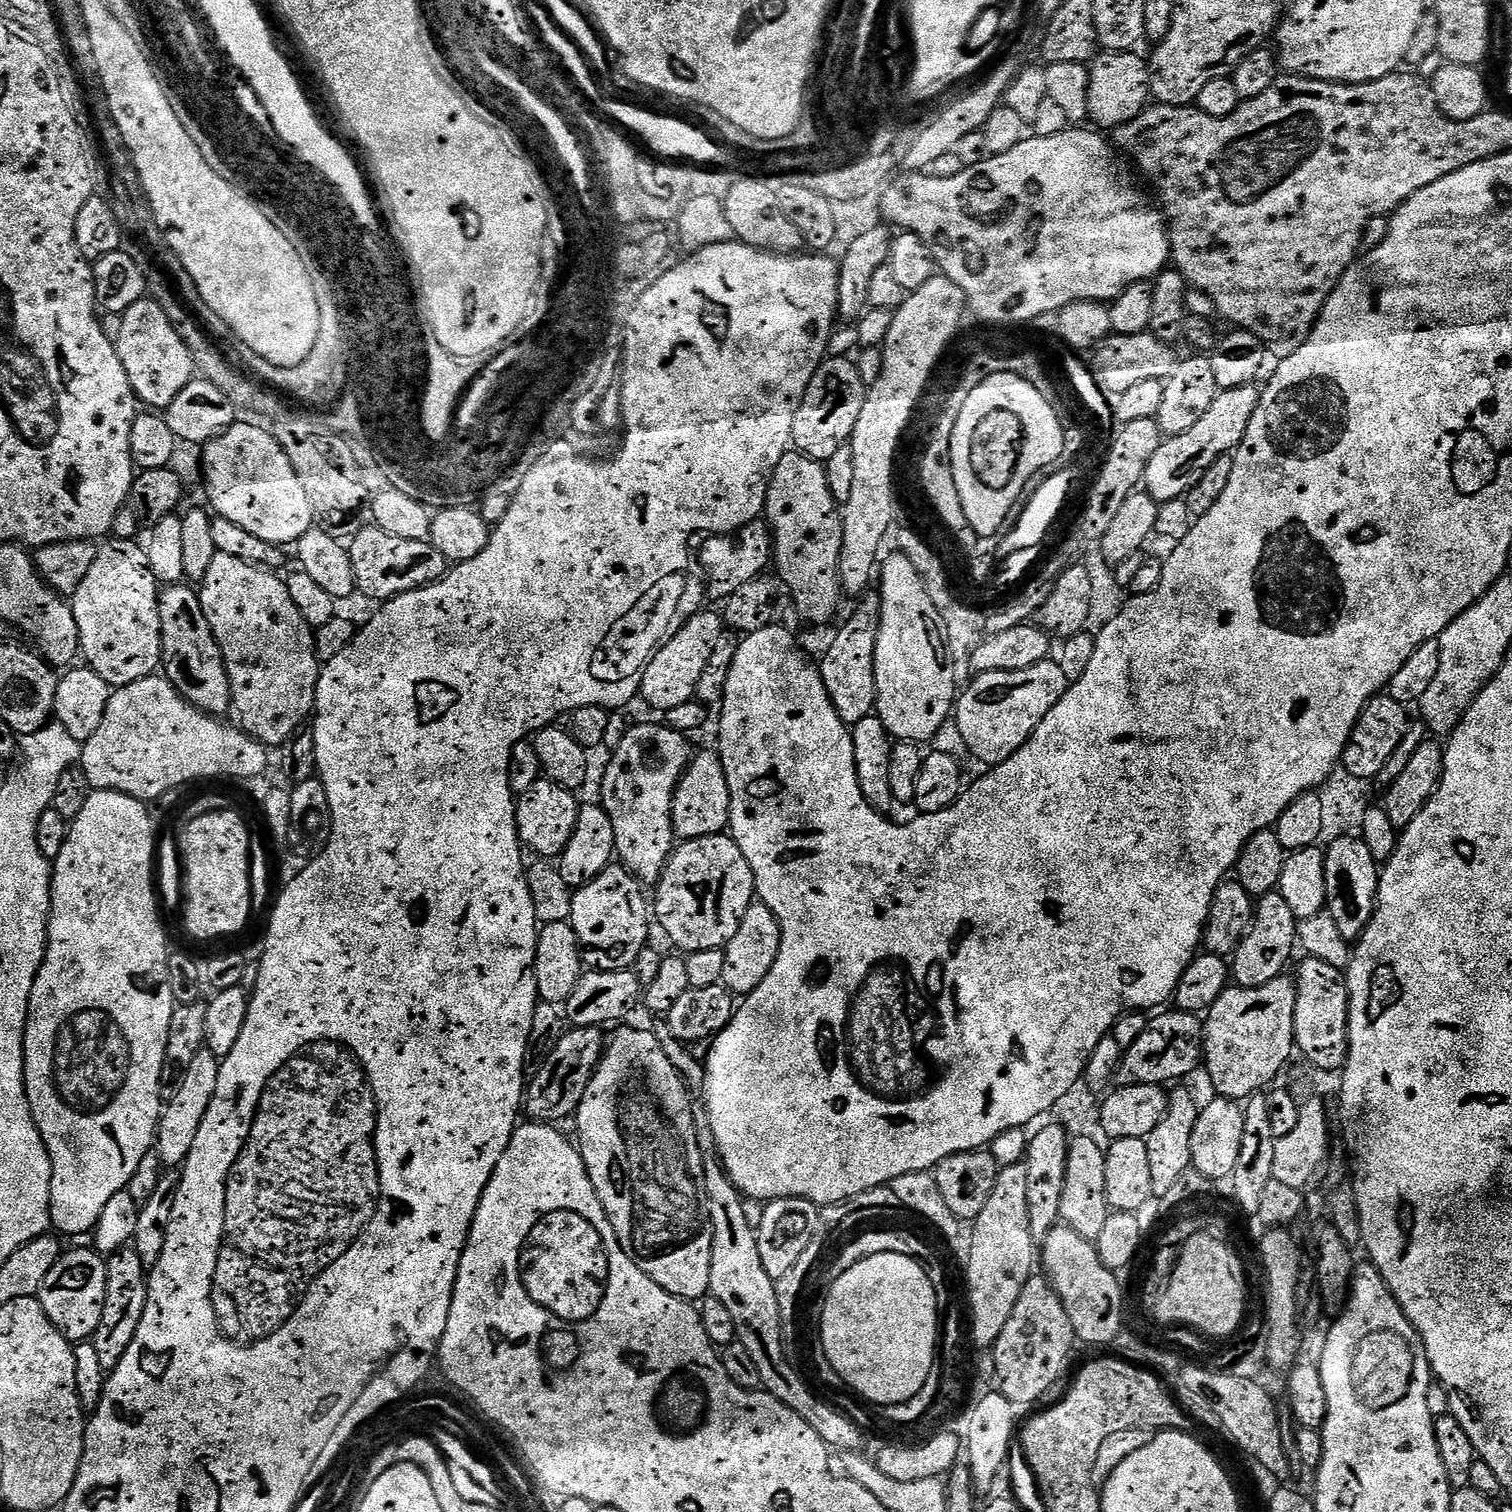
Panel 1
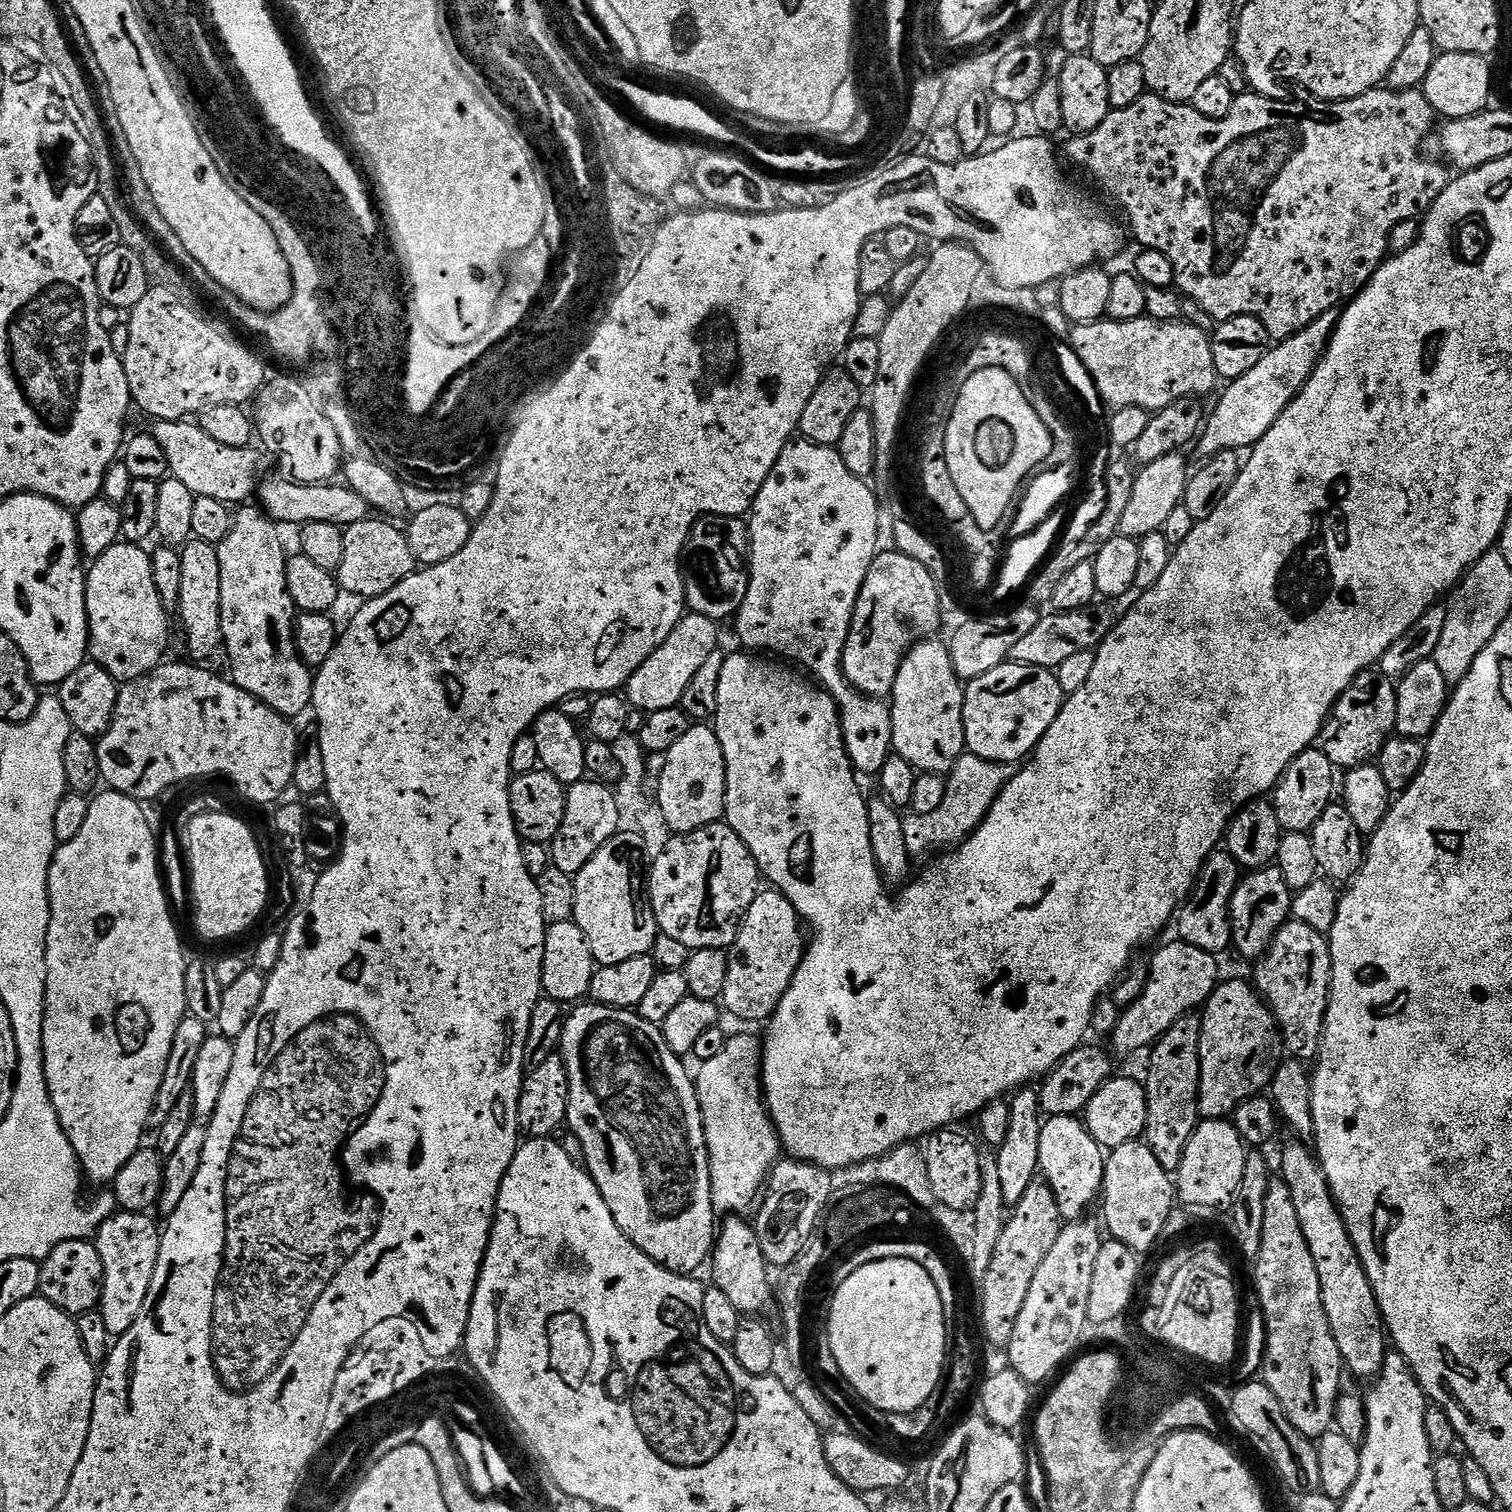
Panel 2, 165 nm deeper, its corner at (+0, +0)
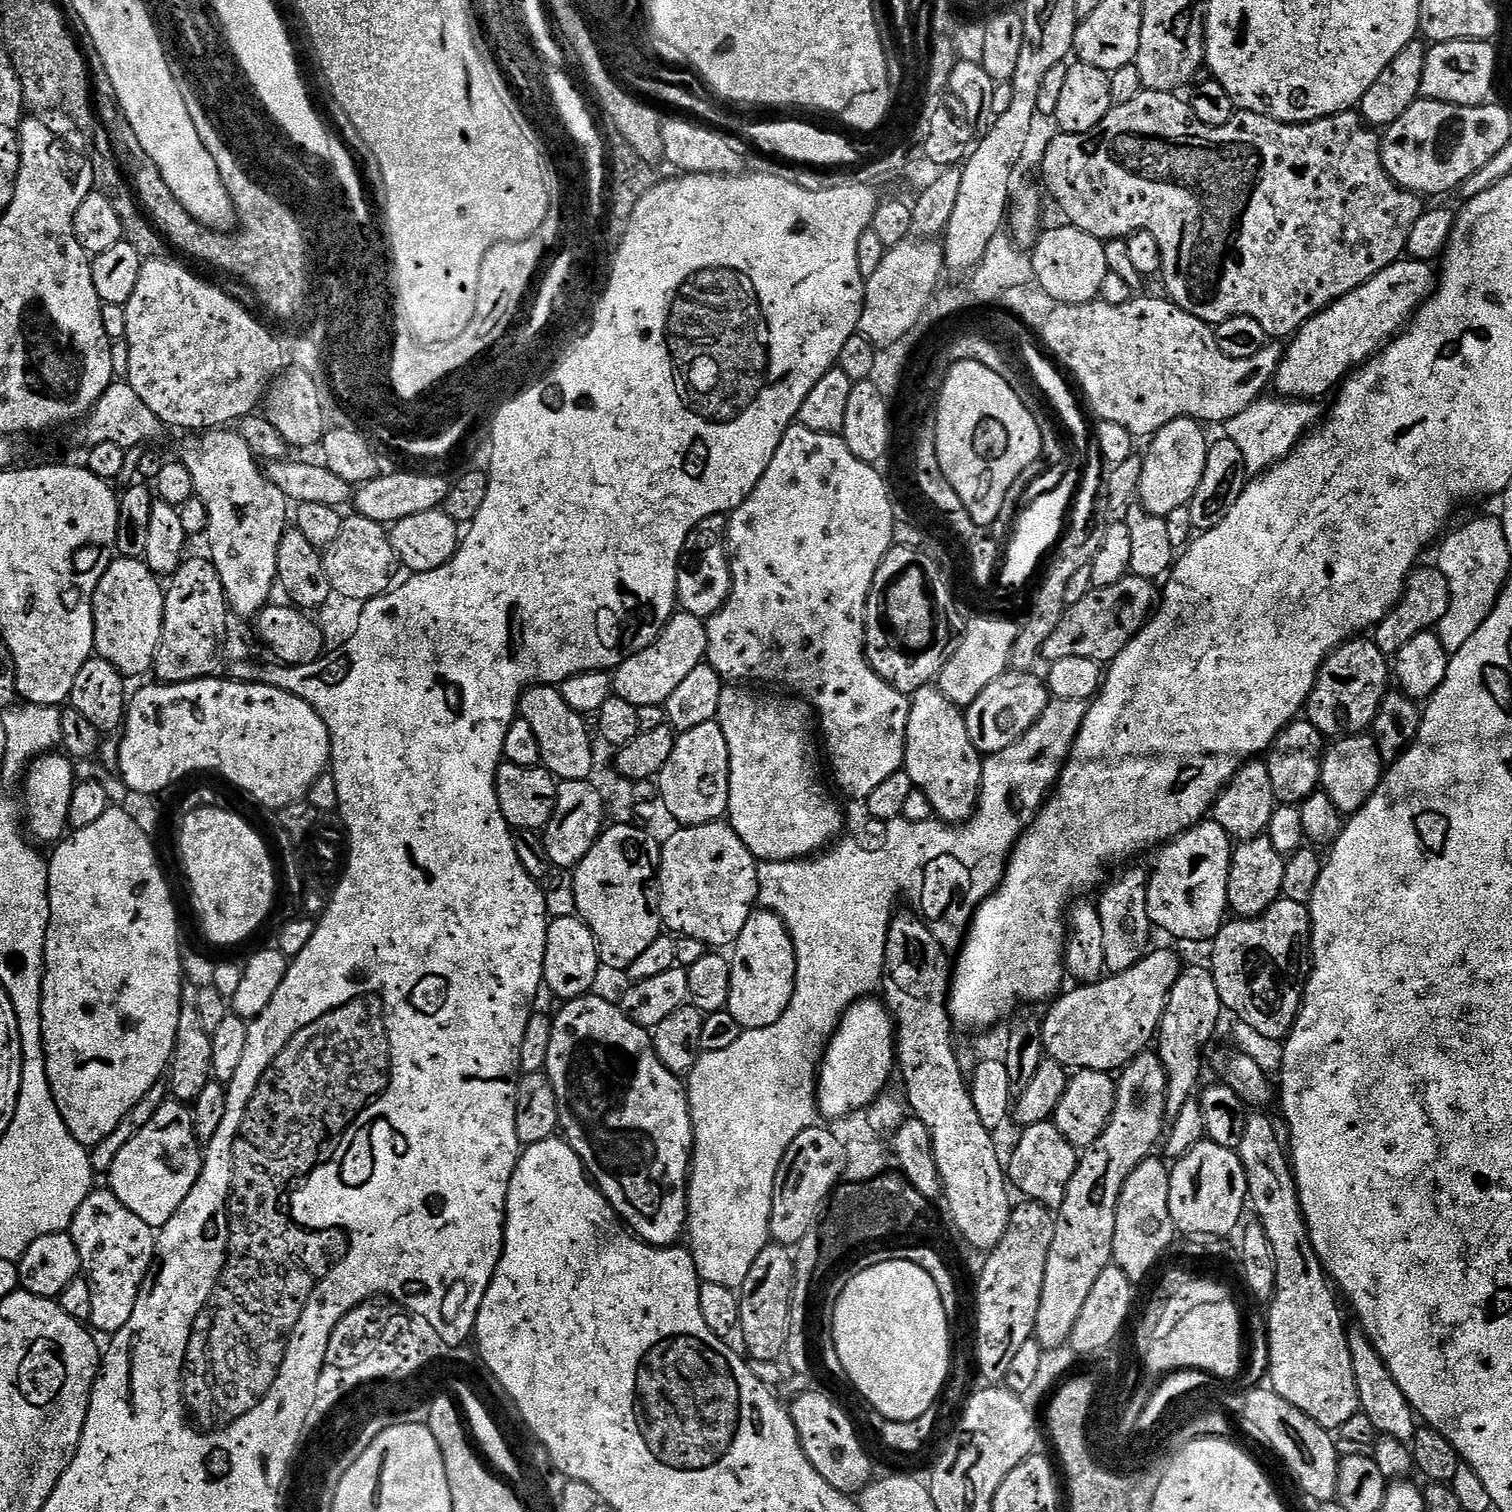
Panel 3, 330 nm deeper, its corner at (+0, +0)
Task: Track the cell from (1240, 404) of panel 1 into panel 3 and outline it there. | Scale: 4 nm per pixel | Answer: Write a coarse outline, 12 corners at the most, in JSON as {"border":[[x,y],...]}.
{"border":[[1401,258],[1309,318],[1274,388],[1316,398],[1412,323],[1437,269]]}

